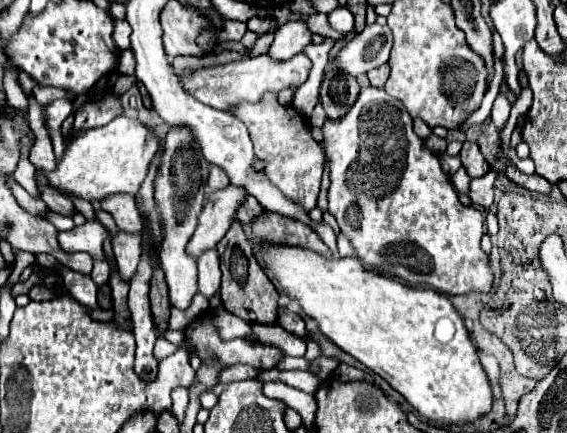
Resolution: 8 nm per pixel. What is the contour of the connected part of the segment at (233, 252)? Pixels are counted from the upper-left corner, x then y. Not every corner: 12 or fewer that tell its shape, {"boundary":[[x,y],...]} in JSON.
{"boundary":[[235,219],[217,243],[223,307],[277,325],[279,293]]}

